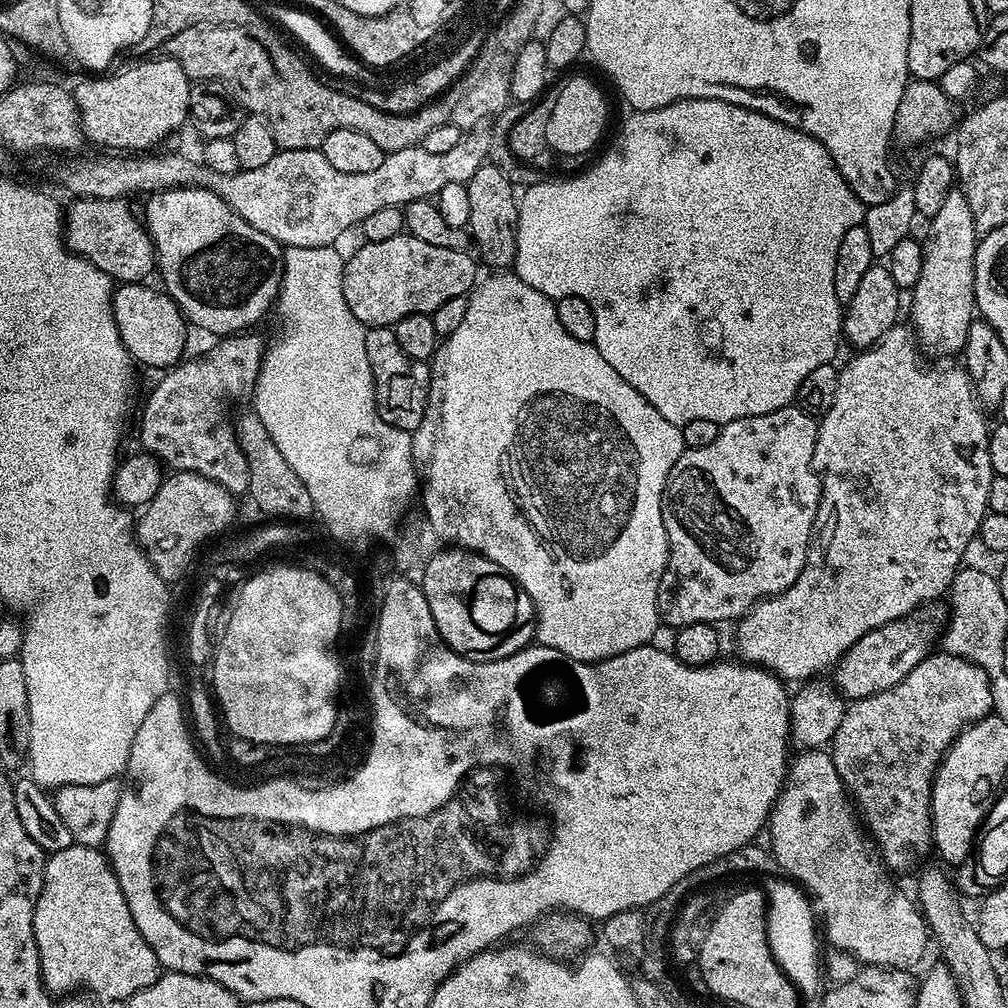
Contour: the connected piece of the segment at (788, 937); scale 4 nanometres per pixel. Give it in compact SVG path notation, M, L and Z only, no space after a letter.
M771 877L764 885L765 901L768 905L767 936L770 942L771 952L775 956L784 976L795 986L797 993L804 999L812 998L821 991L820 980L822 981L822 964L820 954L818 958L818 930L814 928L816 918L807 898L801 887L783 878Z

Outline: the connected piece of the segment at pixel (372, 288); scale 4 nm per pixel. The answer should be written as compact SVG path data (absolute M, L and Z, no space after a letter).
M407 234L386 238L386 242L361 245L352 257L347 257L342 290L350 314L354 314L365 329L394 326L410 314L430 314L450 298L468 296L478 280L477 261L472 261L467 251L430 246L430 242Z

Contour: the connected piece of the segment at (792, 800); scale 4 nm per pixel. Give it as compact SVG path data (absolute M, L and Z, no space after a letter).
M810 748L801 751L799 755L797 760L795 757L788 765L784 786L772 805L772 815L768 818L766 836L768 832L769 838L772 839L771 853L779 867L784 872L788 871L787 875L806 889L819 919L824 919L822 932L823 935L824 932L828 935L828 944L833 949L848 952L864 966L879 966L893 970L911 969L911 964L916 964L923 958L924 947L930 944L928 926L919 907L909 897L908 901L892 885L891 878L887 876L889 873L886 871L886 865L880 859L873 841L866 835L863 827L856 828L857 817L832 761L831 751Z

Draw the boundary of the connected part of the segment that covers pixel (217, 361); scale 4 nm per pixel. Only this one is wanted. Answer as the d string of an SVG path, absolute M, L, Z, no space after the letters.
M228 334L220 340L205 356L197 360L185 359L167 369L164 376L152 388L144 413L140 416L140 440L143 451L152 453L161 465L177 472L197 472L214 482L218 482L227 492L233 494L248 491L248 463L243 450L236 440L233 421L224 413L220 400L236 400L239 396L251 397L256 390L256 379L264 361L266 344L252 334Z

